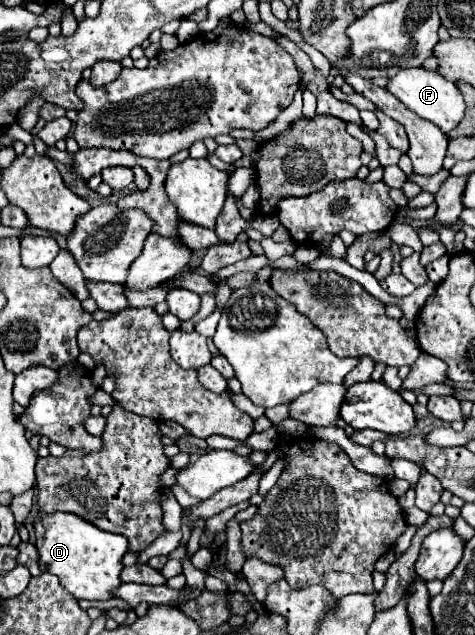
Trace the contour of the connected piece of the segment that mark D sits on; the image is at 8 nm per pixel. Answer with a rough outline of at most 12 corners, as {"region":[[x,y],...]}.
{"region":[[39,514],[39,566],[75,600],[111,600],[127,538]]}

